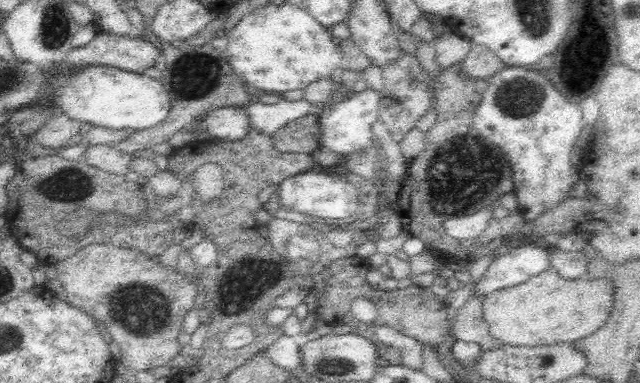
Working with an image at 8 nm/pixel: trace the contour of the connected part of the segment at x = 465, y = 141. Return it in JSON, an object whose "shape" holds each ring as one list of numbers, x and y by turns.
{"shape":[[457,65,441,69,435,79,433,88,437,98,438,117,432,128,425,132,422,152,410,160,409,180,405,182,414,187,410,196,411,229,421,233,421,237,427,241,438,241,438,232,449,216,454,218,476,214,478,210,498,201,501,196,514,191,513,171,508,156,473,127,473,117,482,103,482,94,489,81,490,79,466,78,463,74,457,74]]}

